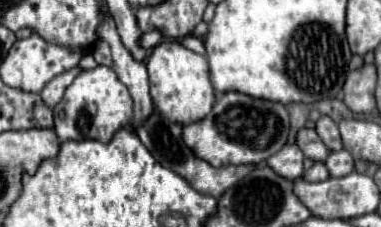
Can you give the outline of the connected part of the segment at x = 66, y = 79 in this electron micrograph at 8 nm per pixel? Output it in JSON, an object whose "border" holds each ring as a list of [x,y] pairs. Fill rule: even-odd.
{"border":[[[79,67],[69,69],[67,73],[61,73],[59,77],[51,79],[51,81],[43,87],[41,97],[43,97],[43,101],[45,101],[45,105],[47,105],[49,109],[53,109],[53,107],[63,99],[63,93],[65,93],[67,85],[71,85],[71,83],[73,83],[73,79],[75,79],[79,73],[81,73],[81,69],[79,69]]]}

